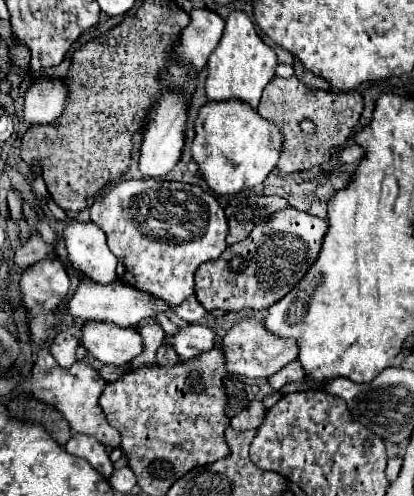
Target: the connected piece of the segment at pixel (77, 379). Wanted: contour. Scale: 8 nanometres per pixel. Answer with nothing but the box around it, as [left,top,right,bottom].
[30,349,120,447]

